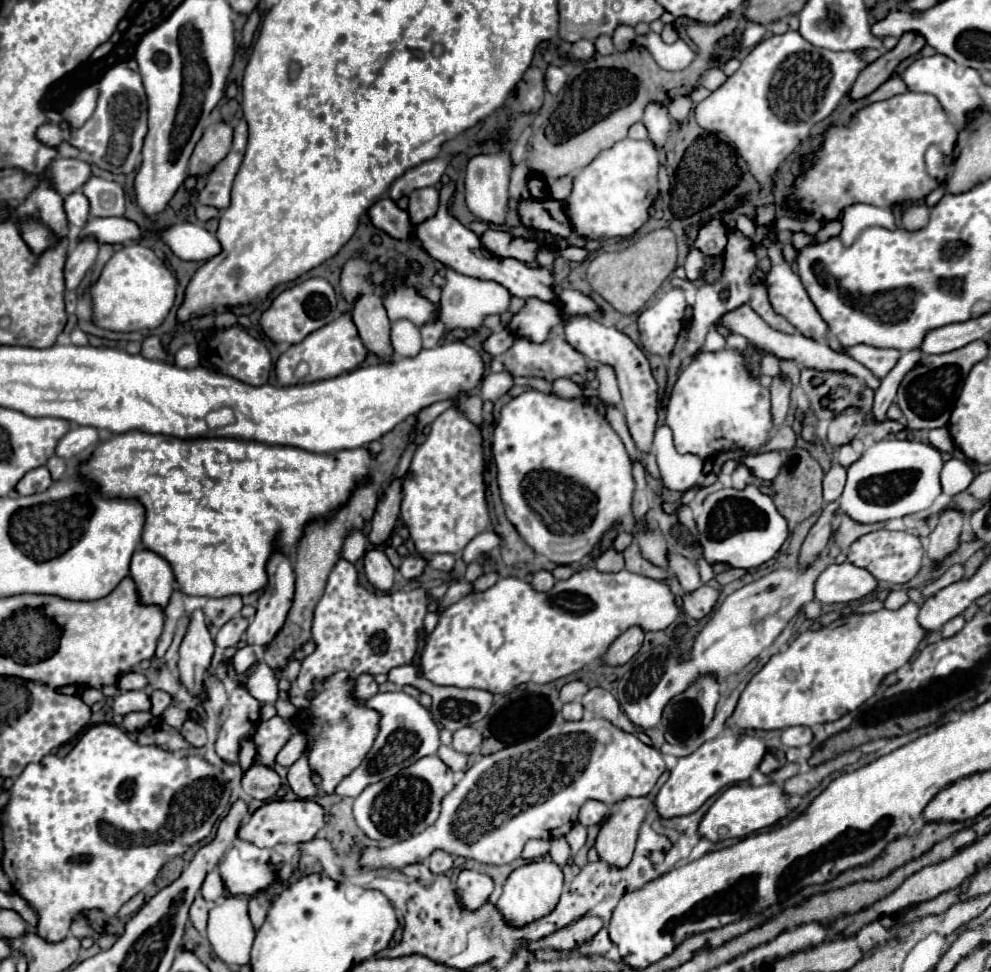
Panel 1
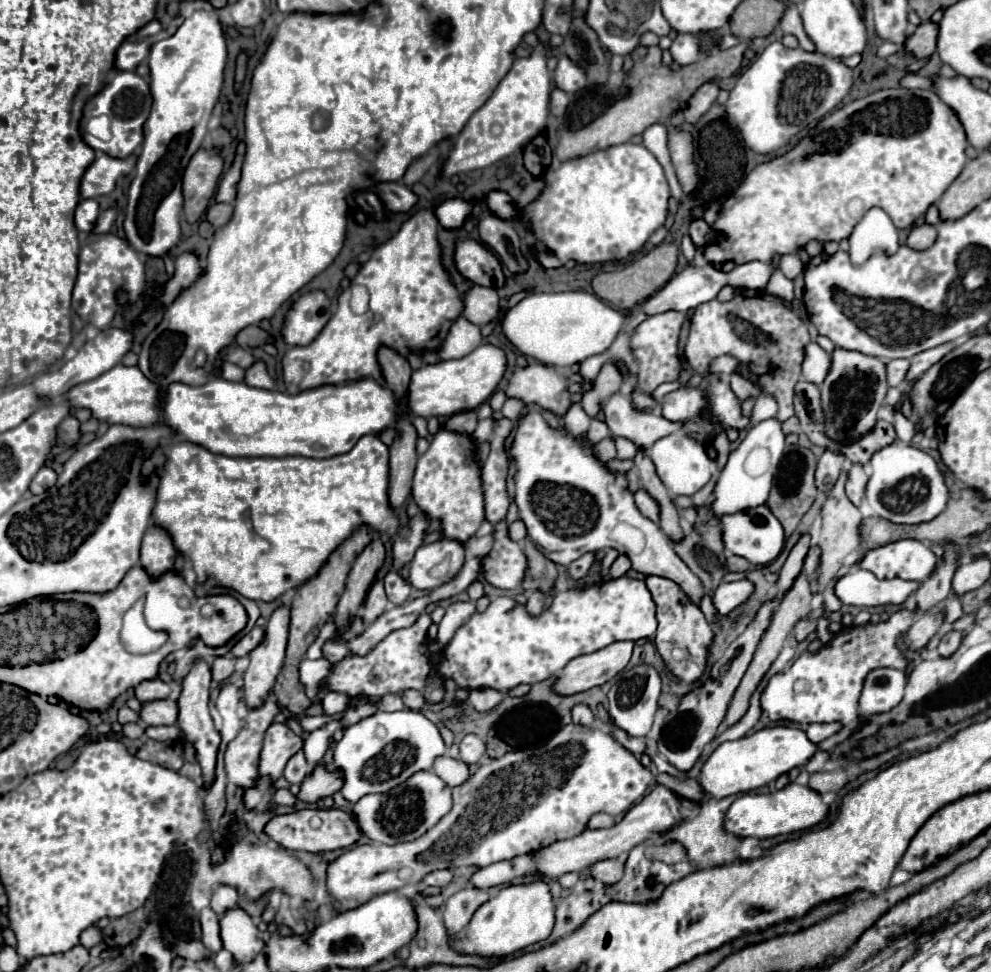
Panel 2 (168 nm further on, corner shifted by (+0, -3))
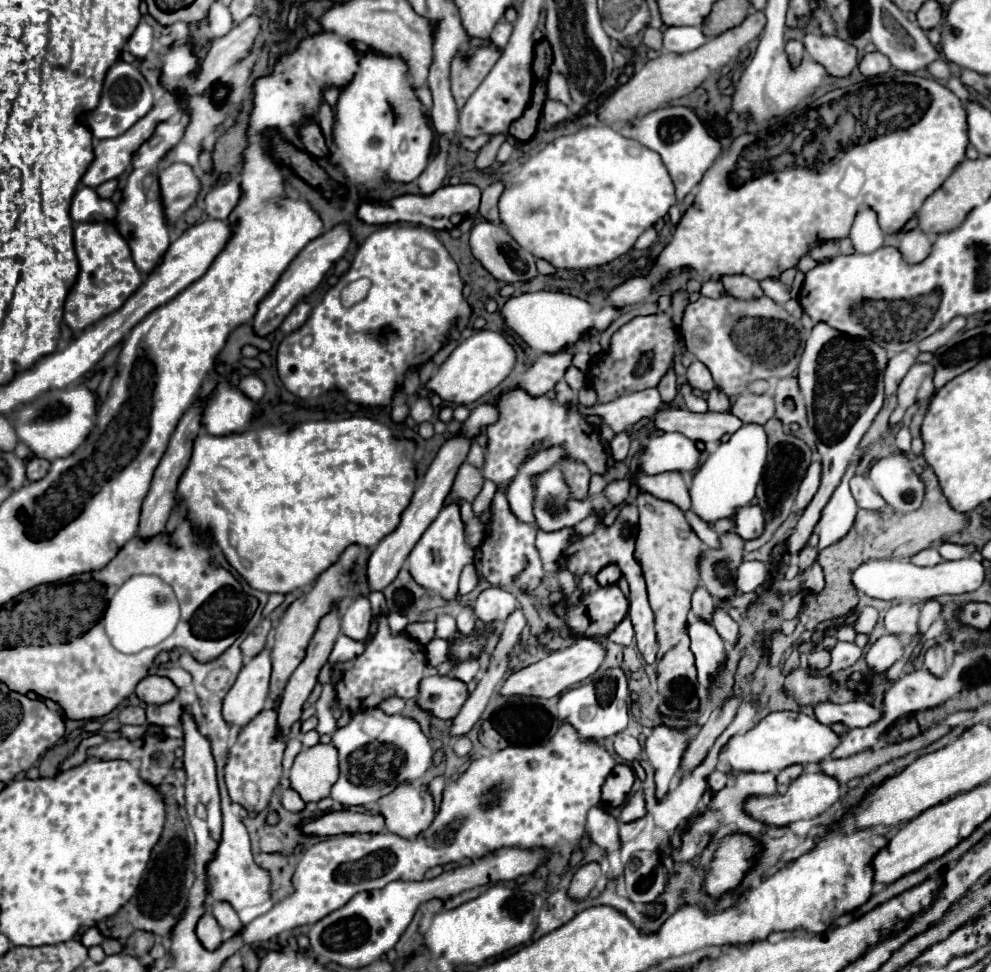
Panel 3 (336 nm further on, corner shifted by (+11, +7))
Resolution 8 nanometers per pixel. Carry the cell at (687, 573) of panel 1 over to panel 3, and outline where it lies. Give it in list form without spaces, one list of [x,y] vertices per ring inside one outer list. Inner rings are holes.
[[[716,608],[716,616],[714,616],[714,620],[712,620],[712,626],[716,628],[716,632],[718,632],[728,644],[732,644],[732,646],[738,644],[740,626],[738,626],[738,622],[734,622],[734,620],[730,618],[728,612]]]

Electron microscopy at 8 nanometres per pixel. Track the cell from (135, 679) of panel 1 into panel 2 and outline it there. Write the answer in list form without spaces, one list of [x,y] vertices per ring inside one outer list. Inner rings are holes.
[[[155,678],[155,680],[143,680],[139,686],[135,686],[135,698],[139,702],[151,702],[151,700],[167,698],[169,692],[171,692],[169,684],[165,684],[159,678]]]

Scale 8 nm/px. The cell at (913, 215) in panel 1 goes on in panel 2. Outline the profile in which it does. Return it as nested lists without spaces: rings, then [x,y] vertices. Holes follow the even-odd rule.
[[[923,222],[923,224],[915,224],[911,230],[909,230],[909,236],[907,236],[907,246],[911,246],[913,250],[925,250],[927,246],[931,246],[931,242],[935,242],[937,238],[937,230],[935,226]]]

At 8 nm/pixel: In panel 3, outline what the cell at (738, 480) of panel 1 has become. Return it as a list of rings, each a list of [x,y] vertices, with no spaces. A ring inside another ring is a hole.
[[[744,424],[740,432],[734,432],[730,440],[718,446],[714,454],[706,458],[706,462],[696,470],[690,484],[692,512],[698,514],[704,522],[712,524],[720,518],[732,518],[736,510],[748,506],[754,498],[756,484],[762,476],[764,464],[768,456],[766,432],[758,424]]]

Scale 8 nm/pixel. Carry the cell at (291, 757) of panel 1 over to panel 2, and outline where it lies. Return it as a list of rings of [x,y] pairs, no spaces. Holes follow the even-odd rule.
[[[299,750],[297,754],[293,754],[293,756],[289,758],[289,762],[287,762],[285,770],[283,770],[283,776],[285,776],[291,784],[301,784],[301,782],[305,780],[305,776],[307,776],[309,768],[311,768],[311,766],[305,762],[303,752]]]

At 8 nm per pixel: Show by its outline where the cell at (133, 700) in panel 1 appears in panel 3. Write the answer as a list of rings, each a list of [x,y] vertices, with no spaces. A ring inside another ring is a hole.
[[[172,700],[168,704],[160,704],[160,706],[154,706],[150,704],[146,708],[146,716],[148,716],[148,724],[154,724],[154,726],[180,726],[180,718],[182,718],[182,704],[180,700]]]

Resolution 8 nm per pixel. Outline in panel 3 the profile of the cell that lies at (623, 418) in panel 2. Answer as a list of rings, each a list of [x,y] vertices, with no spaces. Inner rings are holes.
[[[664,408],[656,414],[656,426],[664,432],[680,432],[690,440],[718,442],[724,434],[734,434],[744,422],[728,412],[694,414],[686,408]]]

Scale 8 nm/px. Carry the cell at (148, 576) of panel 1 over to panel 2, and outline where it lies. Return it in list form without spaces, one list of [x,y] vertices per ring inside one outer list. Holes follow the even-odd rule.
[[[151,526],[145,536],[143,536],[143,544],[141,544],[141,568],[155,580],[161,574],[173,570],[173,562],[175,562],[177,550],[173,548],[173,542],[169,540],[169,536],[161,530]]]

